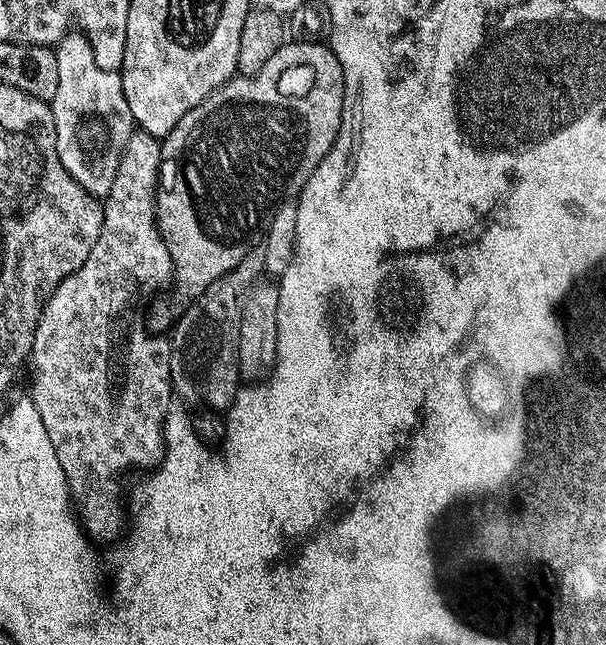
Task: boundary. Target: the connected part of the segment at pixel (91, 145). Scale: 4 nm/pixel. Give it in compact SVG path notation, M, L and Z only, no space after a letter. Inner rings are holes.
M79 30L61 35L60 42L55 45L54 51L58 58L58 91L54 93L54 98L50 103L58 158L66 174L70 174L70 178L74 178L74 182L78 182L82 190L86 190L91 196L103 198L110 190L110 182L114 182L114 174L118 172L122 150L134 131L130 106L122 90L122 78L119 72L102 70L102 66L98 66L90 42Z

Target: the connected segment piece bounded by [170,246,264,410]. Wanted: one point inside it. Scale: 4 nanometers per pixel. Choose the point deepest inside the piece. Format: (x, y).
(205, 343)

